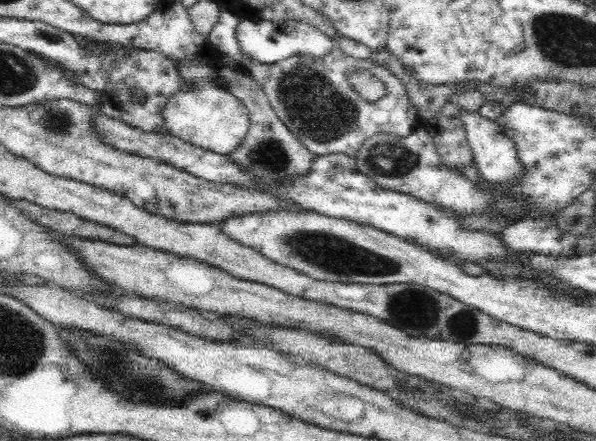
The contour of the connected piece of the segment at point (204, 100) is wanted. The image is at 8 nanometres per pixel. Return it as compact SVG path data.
M179 60L173 65L187 88L167 96L161 108L163 129L167 129L165 134L169 133L219 155L229 156L237 152L250 127L248 108L228 89L220 87L212 67L206 61Z

